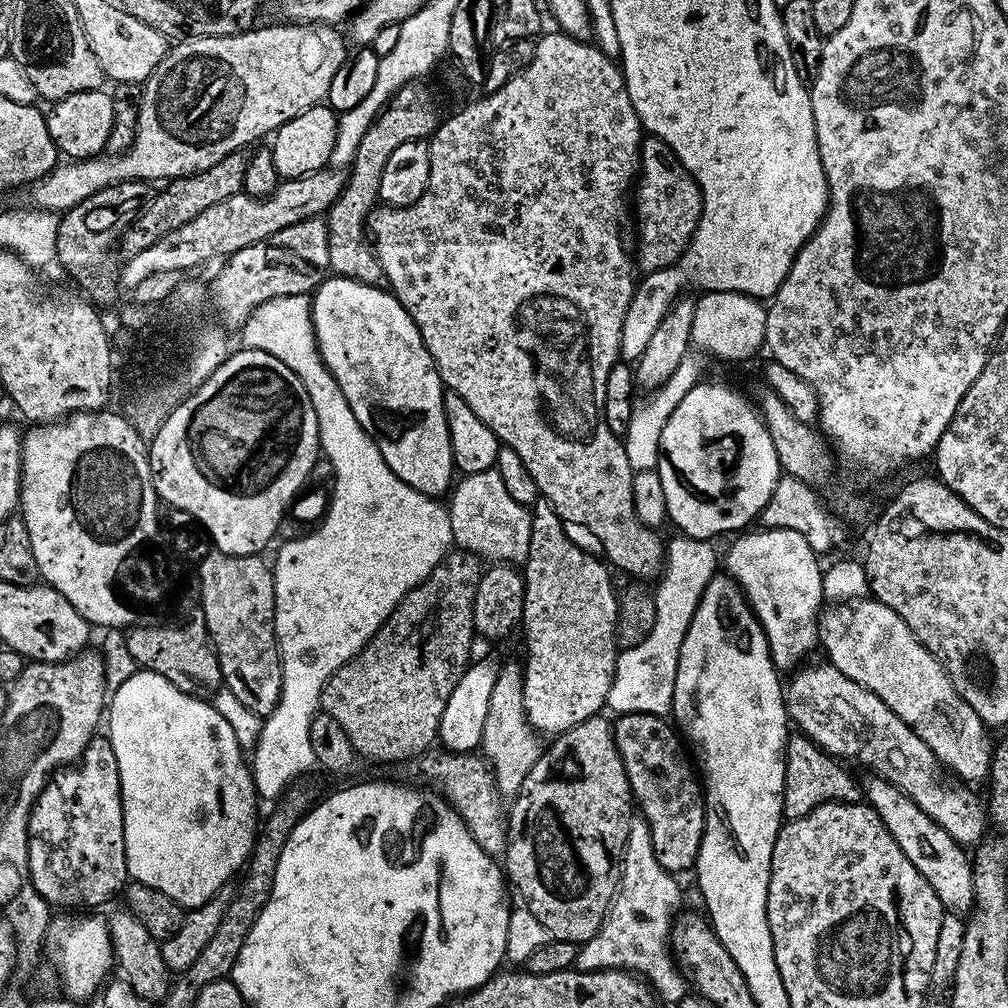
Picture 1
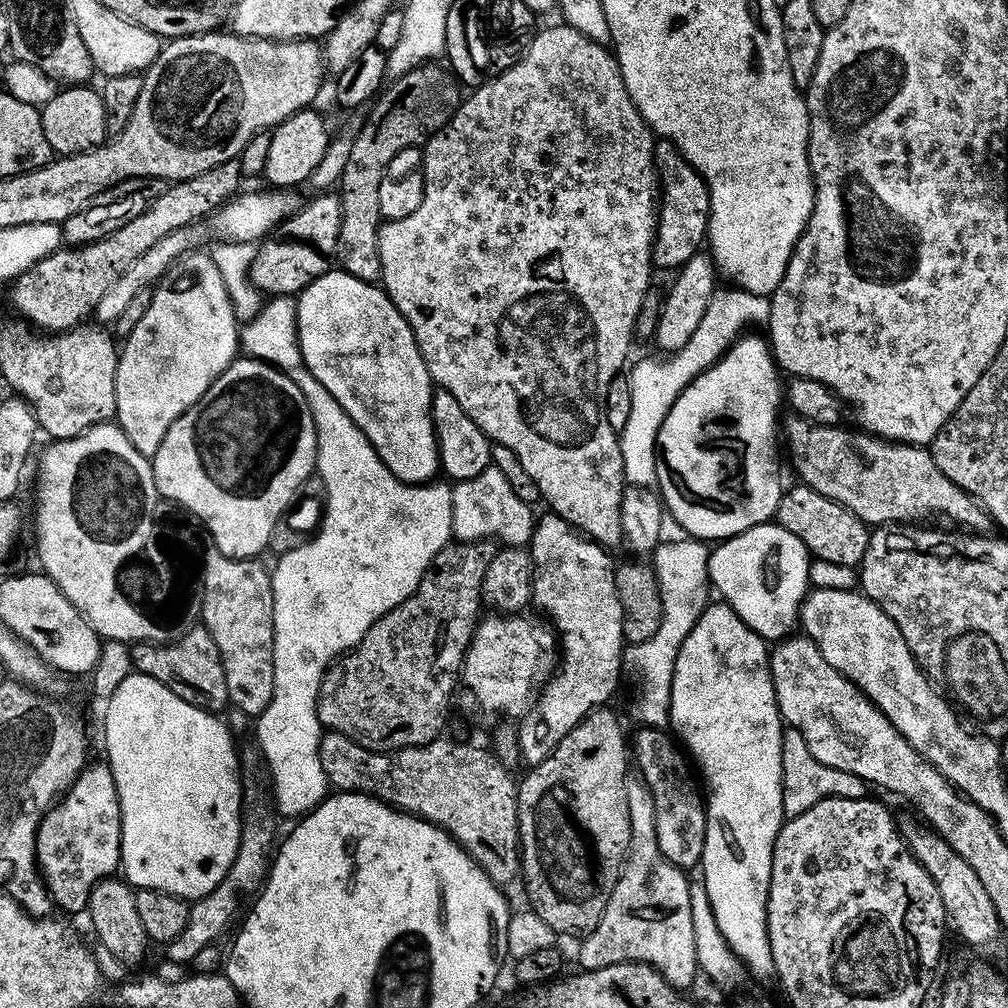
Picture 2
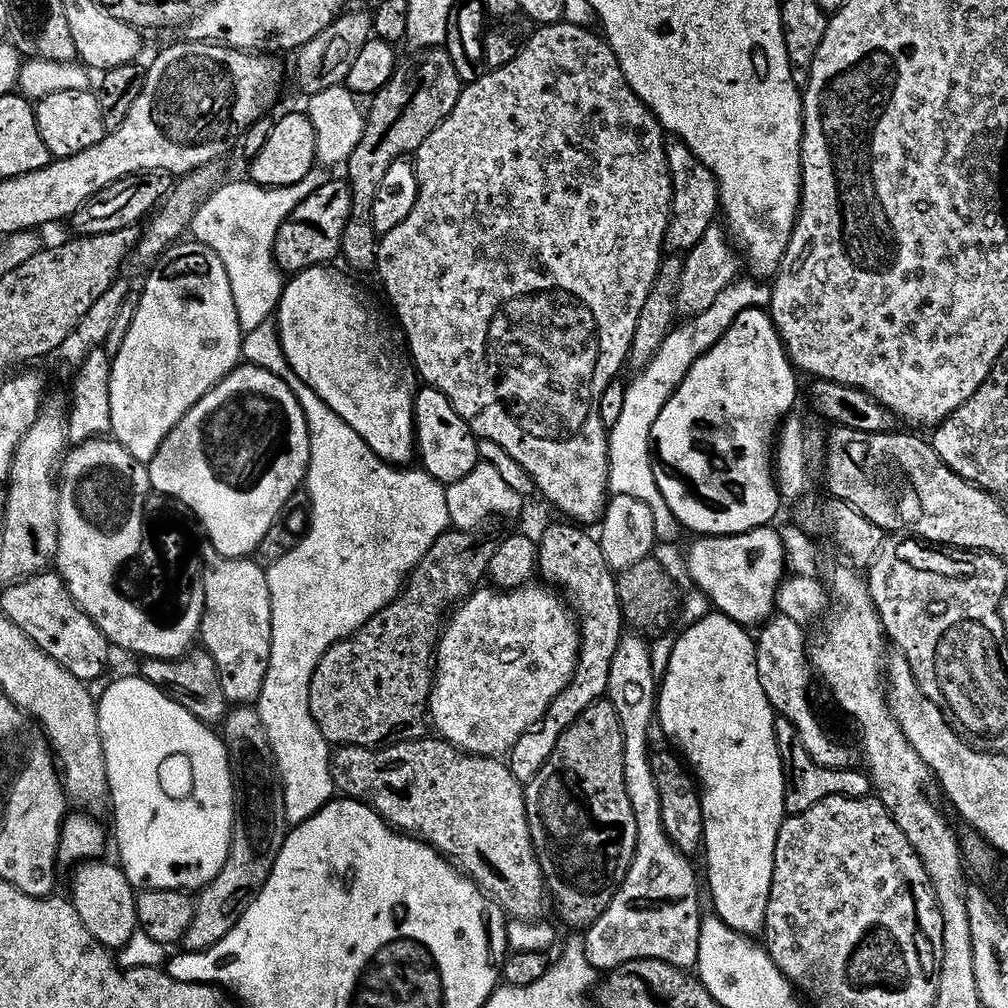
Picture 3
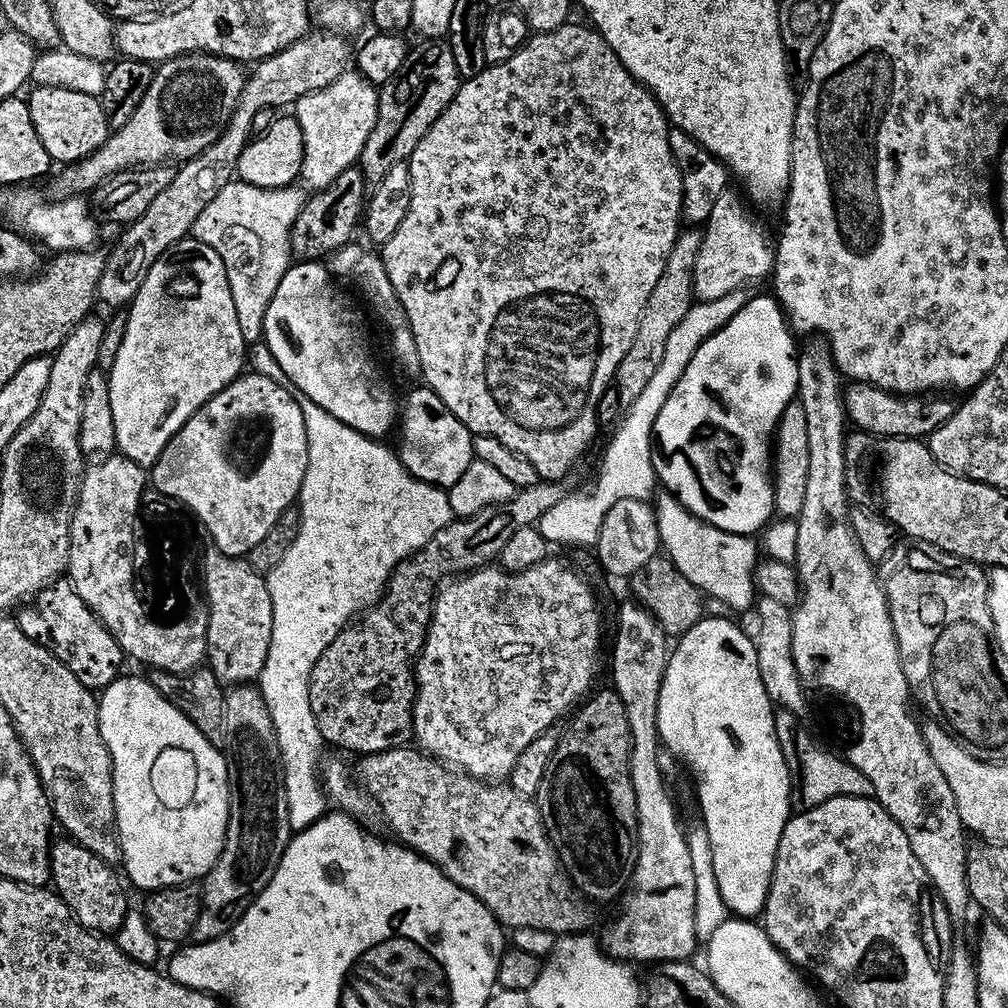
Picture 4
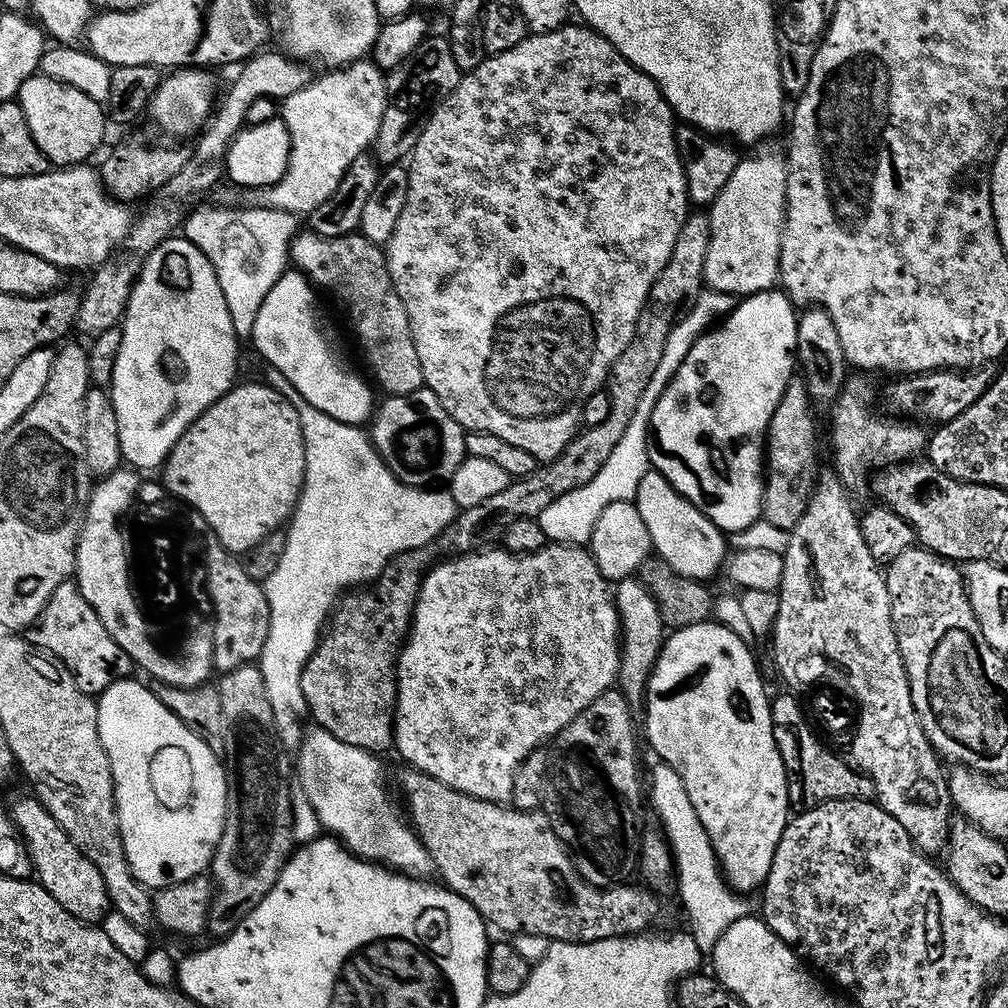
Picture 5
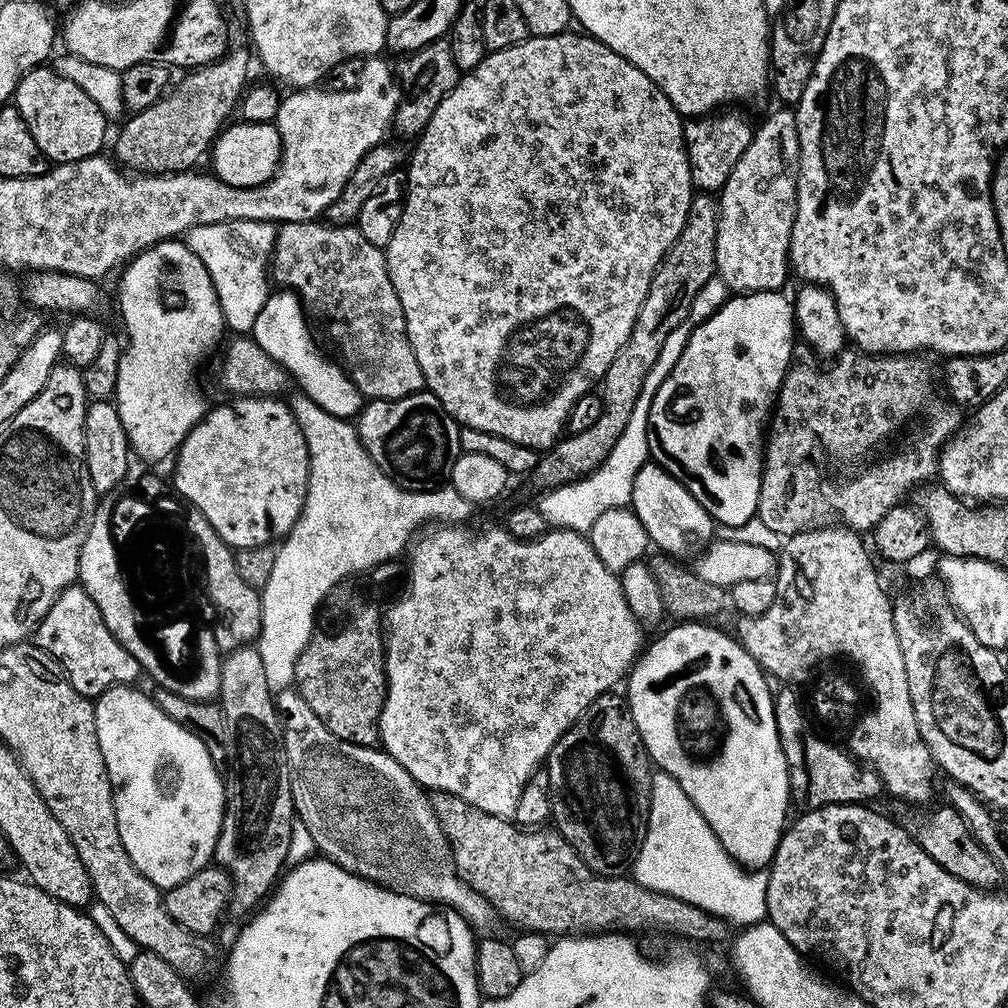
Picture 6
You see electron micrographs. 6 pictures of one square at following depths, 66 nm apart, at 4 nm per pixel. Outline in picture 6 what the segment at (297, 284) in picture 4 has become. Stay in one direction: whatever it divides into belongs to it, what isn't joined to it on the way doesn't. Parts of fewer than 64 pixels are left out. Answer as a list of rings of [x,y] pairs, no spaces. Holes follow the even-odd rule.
[[[291,290],[276,291],[269,295],[266,306],[262,306],[252,327],[251,339],[262,346],[262,350],[266,350],[266,354],[270,354],[270,358],[274,358],[281,364],[295,383],[296,380],[300,383],[301,390],[299,389],[299,391],[307,399],[322,406],[322,410],[335,416],[355,417],[362,407],[362,397],[359,390],[356,389],[356,383],[352,380],[351,375],[335,359],[333,359],[334,361],[327,360],[320,353],[319,346],[312,341],[312,332],[308,329],[309,317],[306,315],[304,305],[300,303],[299,296]]]

